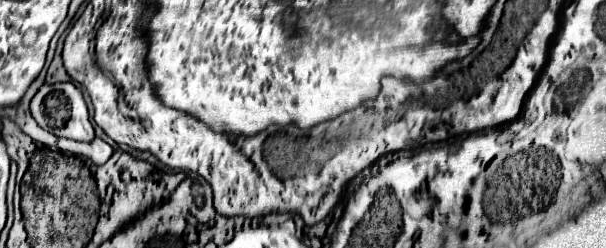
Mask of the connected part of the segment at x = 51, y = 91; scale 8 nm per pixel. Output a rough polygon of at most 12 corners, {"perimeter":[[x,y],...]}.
{"perimeter":[[46,83],[32,117],[58,137],[96,137],[80,89]]}

